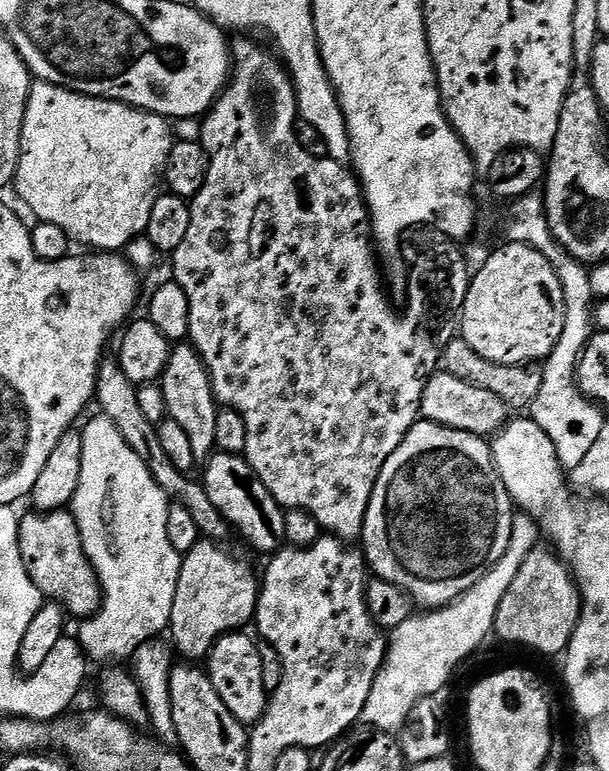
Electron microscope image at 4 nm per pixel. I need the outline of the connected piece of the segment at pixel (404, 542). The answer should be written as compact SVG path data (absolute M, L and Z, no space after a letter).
M421 418L406 434L402 446L398 446L398 450L394 450L394 454L386 458L386 466L382 466L382 474L378 474L374 494L370 498L364 519L362 553L375 579L394 582L394 586L401 588L410 597L413 605L420 607L421 604L421 609L439 610L448 604L453 604L455 600L467 597L469 595L467 592L507 554L508 547L512 544L512 512L514 513L512 495L506 490L498 474L489 441L485 437L454 430L450 426L442 426Z

